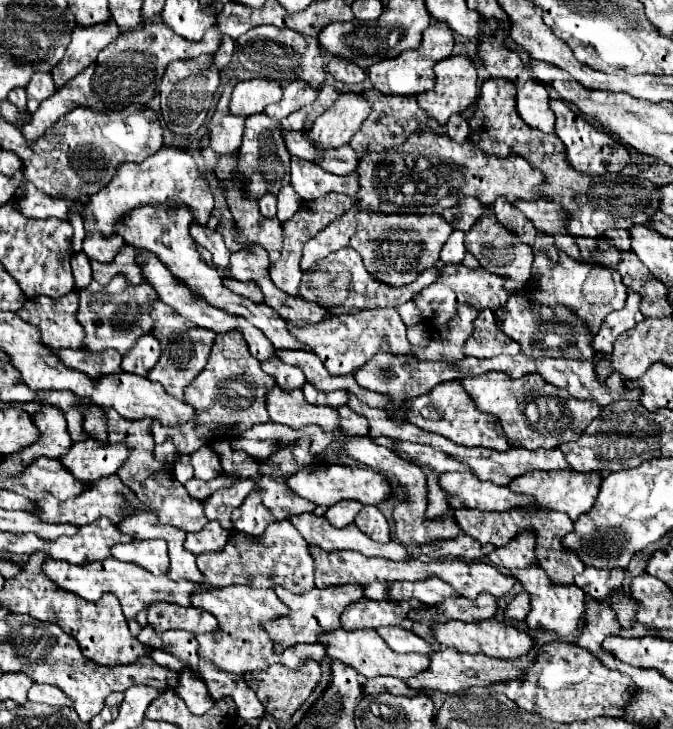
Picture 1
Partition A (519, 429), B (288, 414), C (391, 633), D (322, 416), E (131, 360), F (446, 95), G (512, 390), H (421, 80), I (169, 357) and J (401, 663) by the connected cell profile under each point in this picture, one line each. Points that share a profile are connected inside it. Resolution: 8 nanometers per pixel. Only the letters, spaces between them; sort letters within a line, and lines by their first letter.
A G
B D
C
E
F
H
I
J

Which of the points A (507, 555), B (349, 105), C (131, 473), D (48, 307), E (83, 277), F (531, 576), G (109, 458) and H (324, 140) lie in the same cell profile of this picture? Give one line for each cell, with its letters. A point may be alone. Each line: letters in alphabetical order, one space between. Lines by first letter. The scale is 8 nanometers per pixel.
A
B H
C
D
E
F
G

